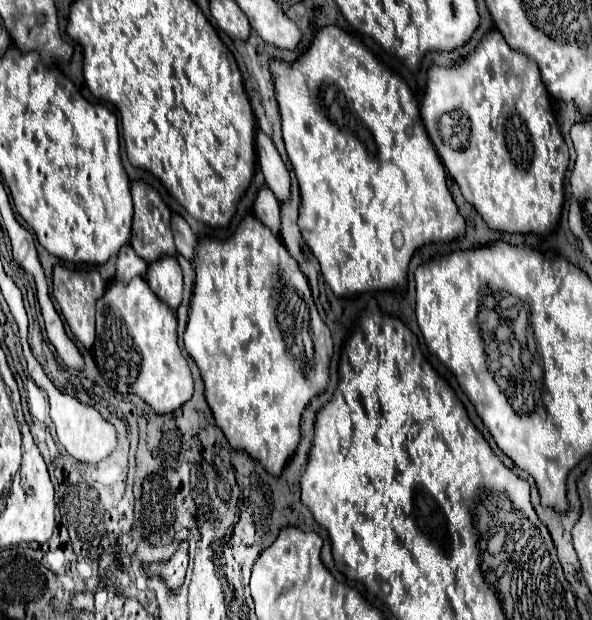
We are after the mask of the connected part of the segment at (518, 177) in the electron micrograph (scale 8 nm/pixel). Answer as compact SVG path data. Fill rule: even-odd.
M491 29L477 45L475 53L471 53L465 61L455 63L451 67L431 67L429 69L429 79L427 79L427 89L425 89L425 113L423 113L423 103L421 103L421 117L425 123L425 129L431 137L431 143L435 145L445 169L449 171L449 175L453 177L453 181L459 185L461 195L467 203L471 203L477 213L483 217L483 221L495 229L495 231L505 231L505 233L533 233L533 235L547 235L551 233L557 223L559 223L559 215L561 215L561 207L563 207L563 185L561 181L565 181L565 171L569 165L569 151L567 145L563 141L563 135L559 131L559 125L555 121L553 109L551 109L551 99L547 95L547 89L539 77L539 69L535 65L535 61L531 61L527 55L523 53L515 53L505 41L503 35L497 29Z

